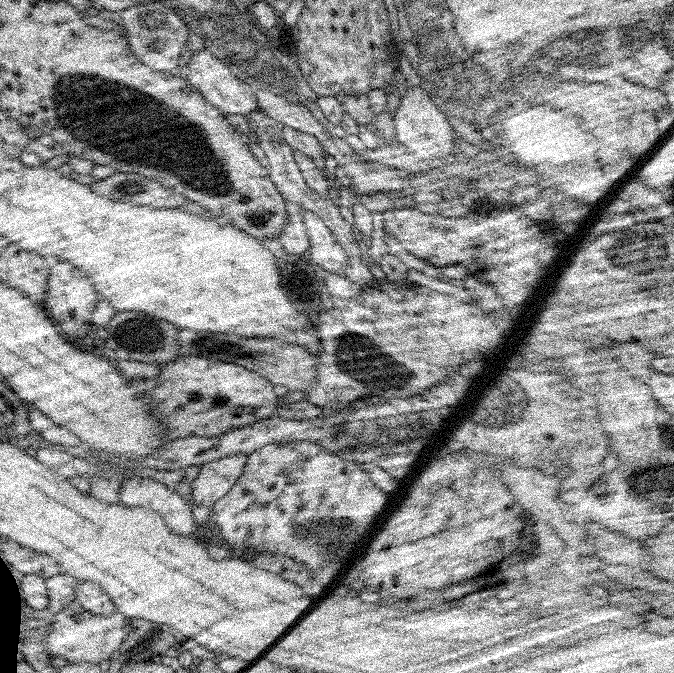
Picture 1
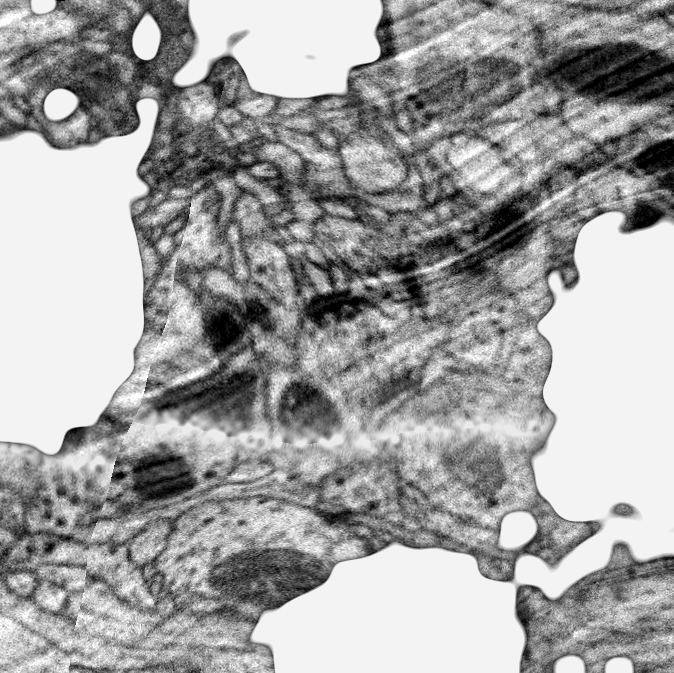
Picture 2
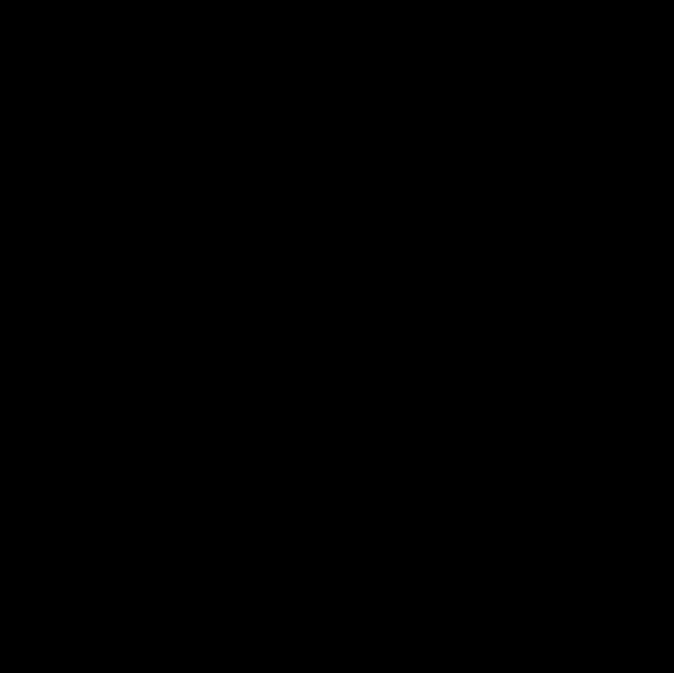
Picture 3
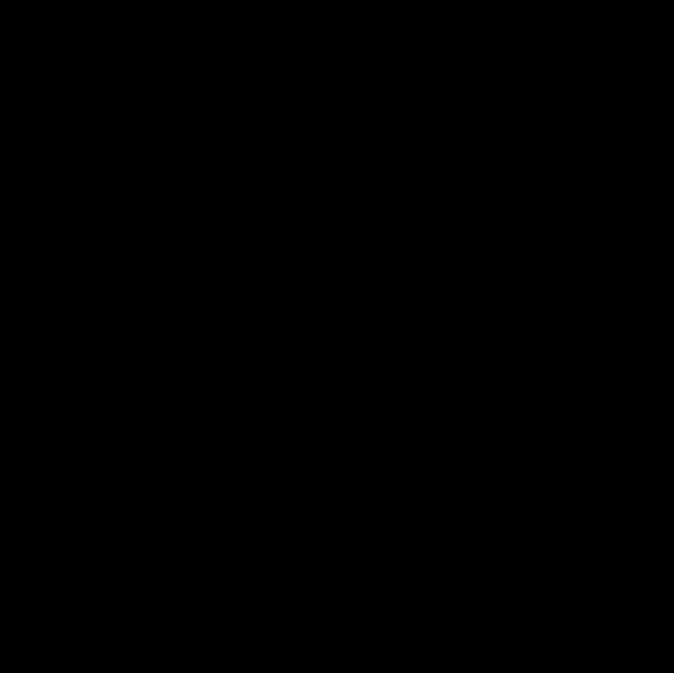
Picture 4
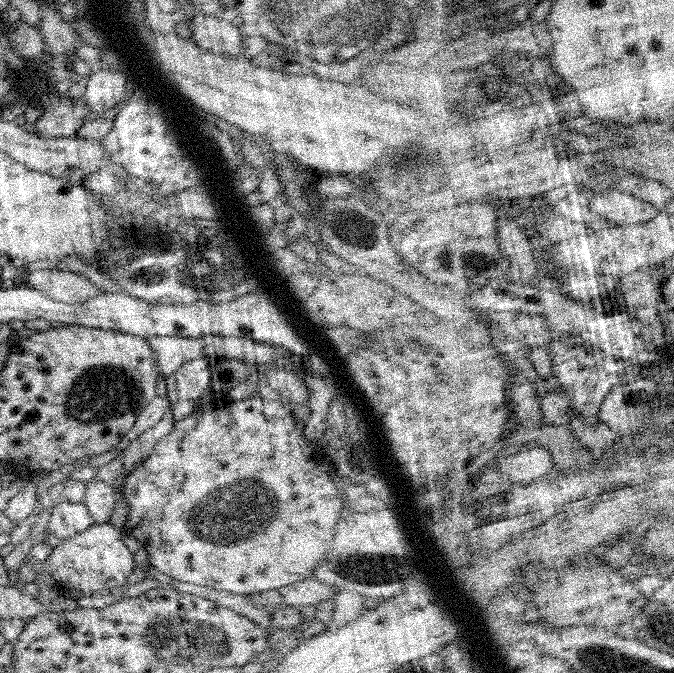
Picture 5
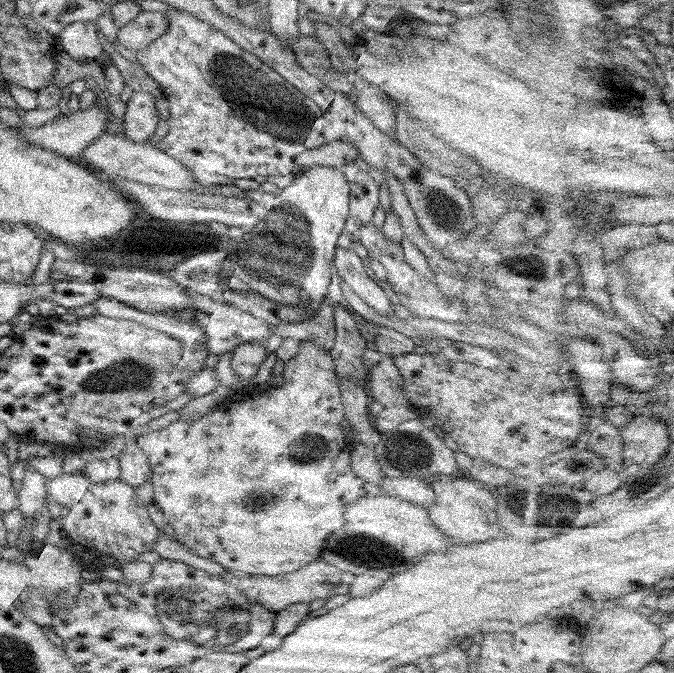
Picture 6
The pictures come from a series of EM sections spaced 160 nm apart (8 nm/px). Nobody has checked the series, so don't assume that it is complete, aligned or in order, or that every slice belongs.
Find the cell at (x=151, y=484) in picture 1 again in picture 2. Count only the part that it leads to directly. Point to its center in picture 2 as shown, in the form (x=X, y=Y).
(x=104, y=560)

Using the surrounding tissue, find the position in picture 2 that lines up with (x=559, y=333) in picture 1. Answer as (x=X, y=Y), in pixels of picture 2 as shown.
(x=509, y=393)

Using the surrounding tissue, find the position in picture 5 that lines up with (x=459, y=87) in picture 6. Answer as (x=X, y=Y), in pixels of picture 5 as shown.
(x=354, y=122)

